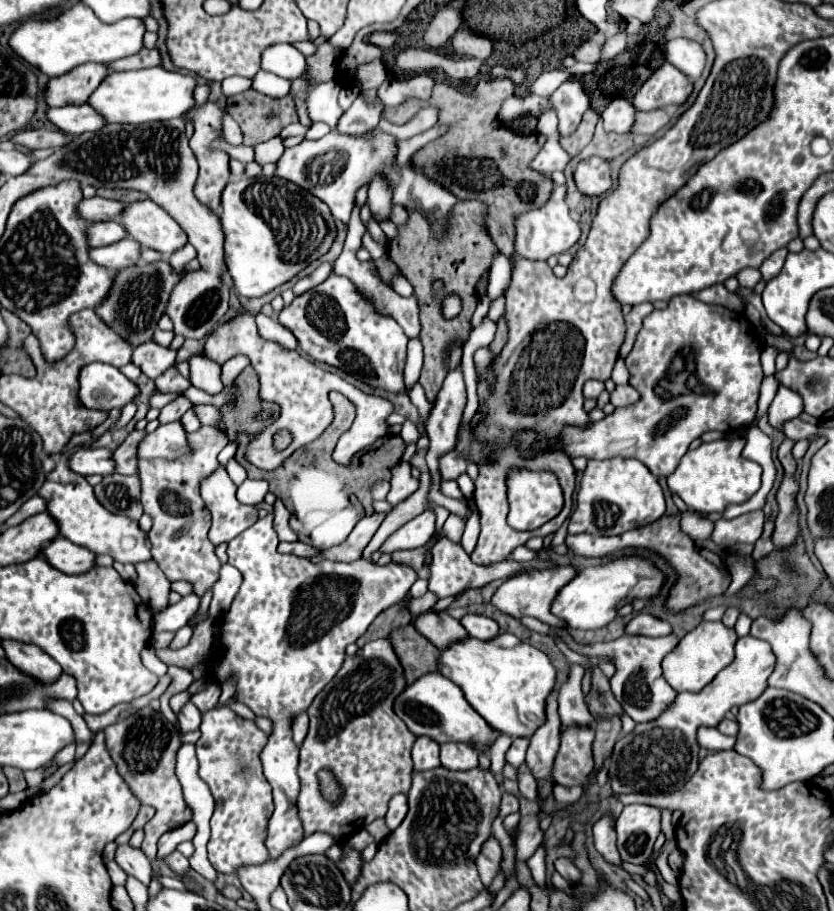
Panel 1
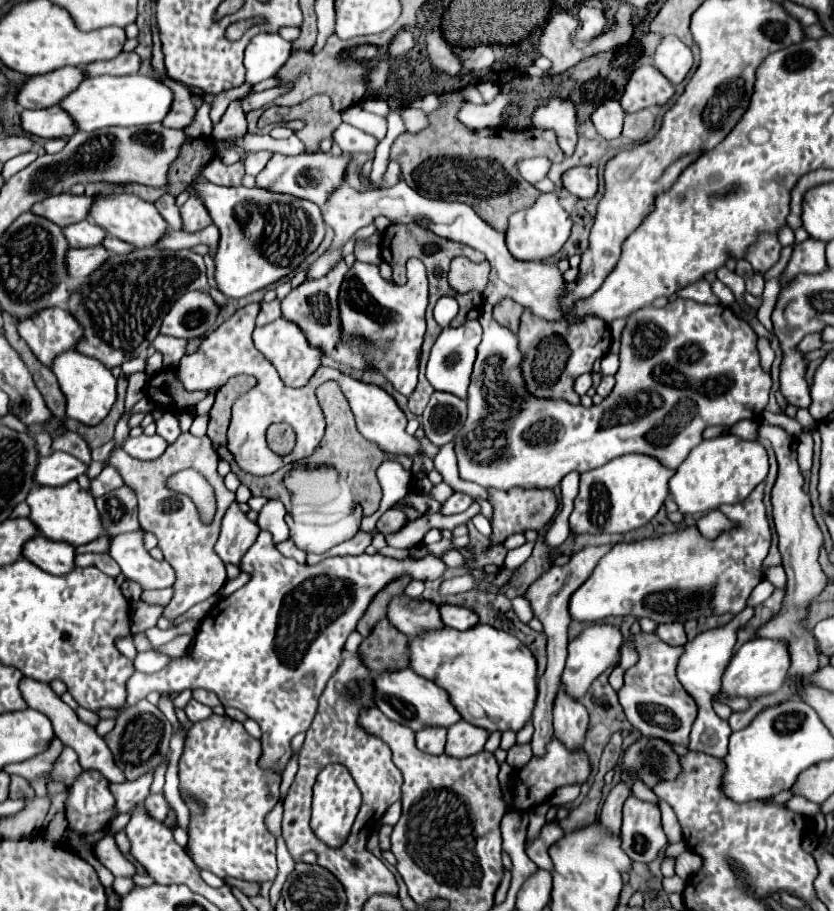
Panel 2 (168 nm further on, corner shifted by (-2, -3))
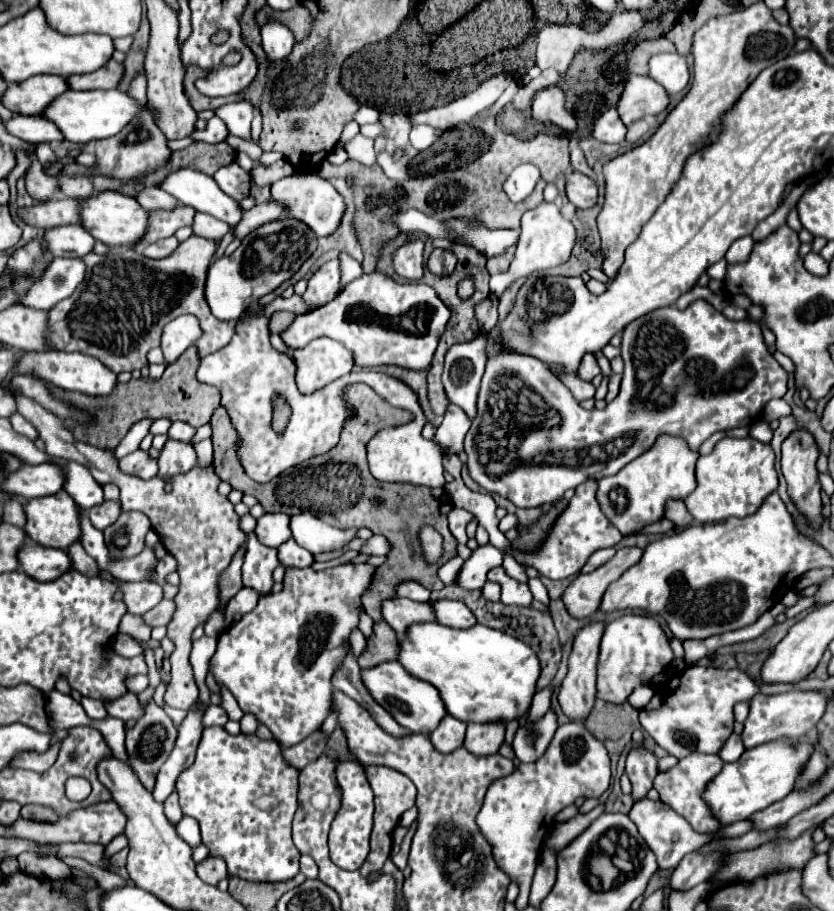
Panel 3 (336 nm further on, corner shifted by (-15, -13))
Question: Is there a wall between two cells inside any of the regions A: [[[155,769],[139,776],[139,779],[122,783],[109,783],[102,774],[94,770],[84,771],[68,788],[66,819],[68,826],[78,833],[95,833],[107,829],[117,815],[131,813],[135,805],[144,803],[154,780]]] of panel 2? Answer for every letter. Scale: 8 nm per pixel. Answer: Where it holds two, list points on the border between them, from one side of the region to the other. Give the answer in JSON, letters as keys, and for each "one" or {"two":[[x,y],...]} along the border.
{"A":{"two":[[110,783],[108,788],[113,796],[113,808],[117,814]]}}

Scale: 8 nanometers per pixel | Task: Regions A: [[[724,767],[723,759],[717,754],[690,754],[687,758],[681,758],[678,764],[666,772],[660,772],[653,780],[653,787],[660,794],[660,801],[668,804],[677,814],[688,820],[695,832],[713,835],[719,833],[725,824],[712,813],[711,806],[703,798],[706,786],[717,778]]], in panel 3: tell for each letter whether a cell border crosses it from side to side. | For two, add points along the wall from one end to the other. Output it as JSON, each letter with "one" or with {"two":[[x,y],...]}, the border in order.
{"A":"one"}

